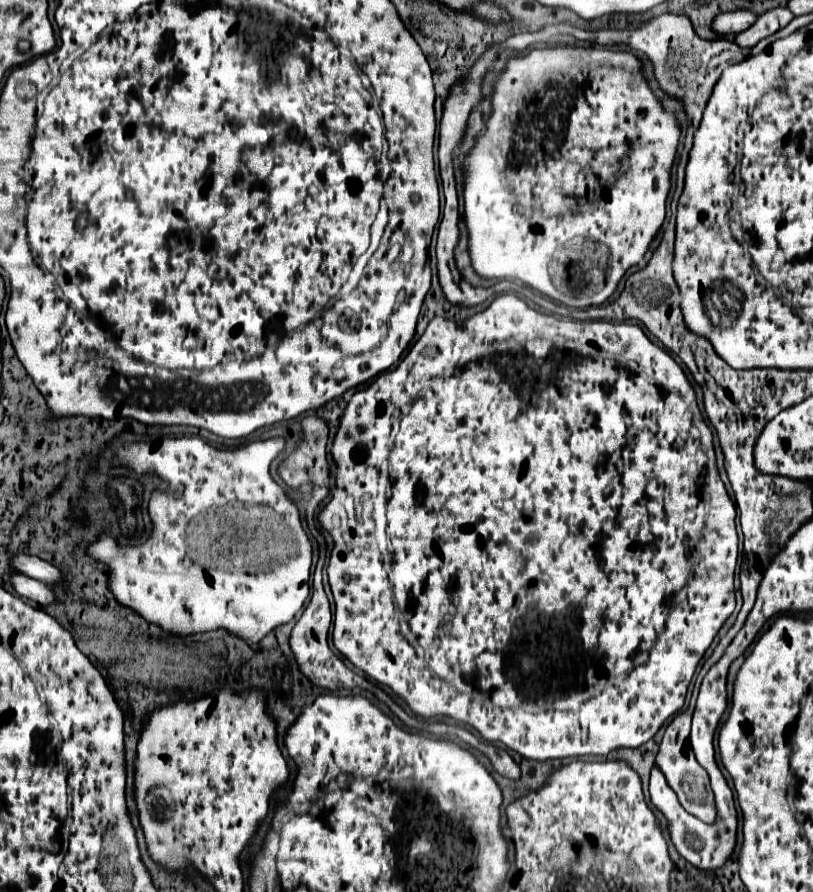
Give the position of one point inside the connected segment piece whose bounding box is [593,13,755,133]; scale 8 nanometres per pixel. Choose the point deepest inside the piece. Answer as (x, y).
(687, 67)

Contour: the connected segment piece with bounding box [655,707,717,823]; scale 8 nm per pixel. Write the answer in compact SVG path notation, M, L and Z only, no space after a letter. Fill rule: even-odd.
M691 707L687 711L681 711L665 729L663 741L659 745L659 755L655 759L655 765L663 771L669 787L677 793L679 803L685 807L685 811L689 811L691 815L699 817L705 823L713 823L717 819L717 809L715 809L715 799L711 793L711 785L709 785L709 775L705 773L705 769L697 763L697 759L693 757L691 745L689 745L689 725L691 725Z

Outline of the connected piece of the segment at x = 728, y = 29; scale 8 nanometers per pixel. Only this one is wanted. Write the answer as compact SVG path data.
M737 9L737 11L729 11L729 13L721 13L719 17L715 17L713 21L713 31L717 31L719 35L729 35L729 33L741 33L745 29L749 29L759 15L747 11L747 9Z

